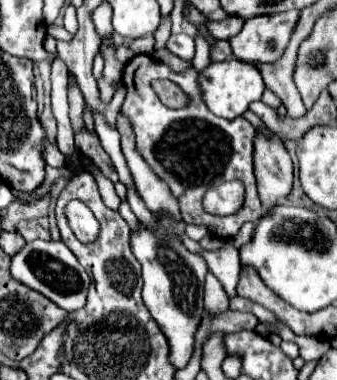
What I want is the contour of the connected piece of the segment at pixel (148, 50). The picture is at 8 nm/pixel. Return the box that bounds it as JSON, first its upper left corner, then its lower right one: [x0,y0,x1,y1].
[129,36,155,54]

